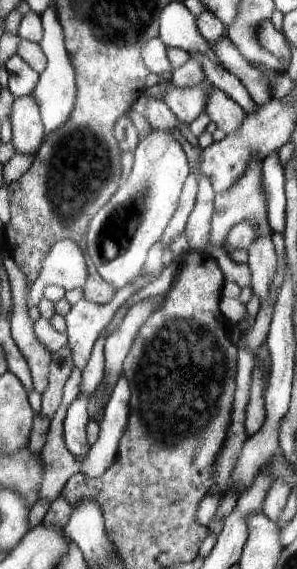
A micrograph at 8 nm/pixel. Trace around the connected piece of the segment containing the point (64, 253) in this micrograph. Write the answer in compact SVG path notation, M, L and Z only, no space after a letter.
M75 240L58 241L47 258L42 260L43 271L32 288L30 308L40 304L48 285L60 285L67 291L82 289L85 294L90 276L89 260L85 250Z

